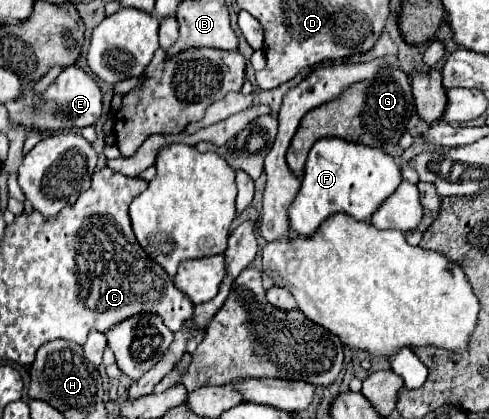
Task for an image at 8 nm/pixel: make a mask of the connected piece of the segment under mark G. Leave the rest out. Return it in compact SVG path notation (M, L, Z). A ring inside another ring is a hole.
M383 68L383 72L375 76L375 82L373 80L355 82L351 84L351 88L341 92L339 98L329 100L327 104L321 104L319 108L313 108L311 112L307 112L307 116L303 118L303 124L299 124L289 144L287 164L297 176L301 176L311 146L315 144L315 140L327 138L327 136L335 136L335 138L343 138L343 140L351 140L367 146L397 144L405 132L405 126L411 118L413 108L415 104L413 104L413 94L411 94L411 84L407 74L401 68Z

